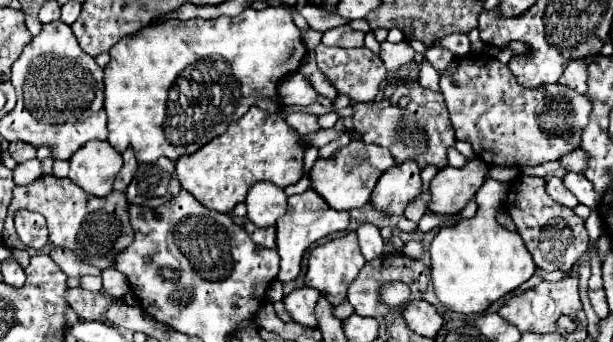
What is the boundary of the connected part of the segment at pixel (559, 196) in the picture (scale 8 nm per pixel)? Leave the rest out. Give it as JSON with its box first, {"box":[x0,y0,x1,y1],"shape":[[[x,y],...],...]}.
{"box":[546,176,578,208],"shape":[[[550,176],[550,178],[546,180],[546,192],[548,192],[548,196],[550,196],[554,202],[558,202],[558,204],[562,204],[562,206],[566,206],[566,208],[576,208],[576,206],[578,206],[578,198],[576,198],[572,192],[568,192],[568,190],[564,188],[562,180],[556,178],[556,176]]]}

